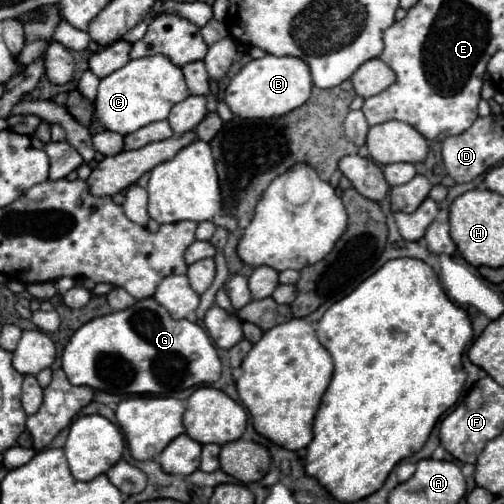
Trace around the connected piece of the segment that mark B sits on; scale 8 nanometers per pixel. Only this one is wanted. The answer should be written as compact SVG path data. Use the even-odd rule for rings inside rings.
M264 55L262 59L252 59L244 65L238 75L230 81L224 101L234 115L244 119L270 119L280 117L300 105L304 105L312 91L310 67L304 59L298 57L276 57Z

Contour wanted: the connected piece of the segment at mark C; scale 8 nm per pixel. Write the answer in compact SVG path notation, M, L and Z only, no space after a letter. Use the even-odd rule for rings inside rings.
M164 55L132 59L122 69L100 79L98 97L94 101L96 119L104 129L120 135L128 135L148 123L166 119L172 105L180 103L186 97L188 97L188 89L182 69L176 67L170 59L166 59Z

